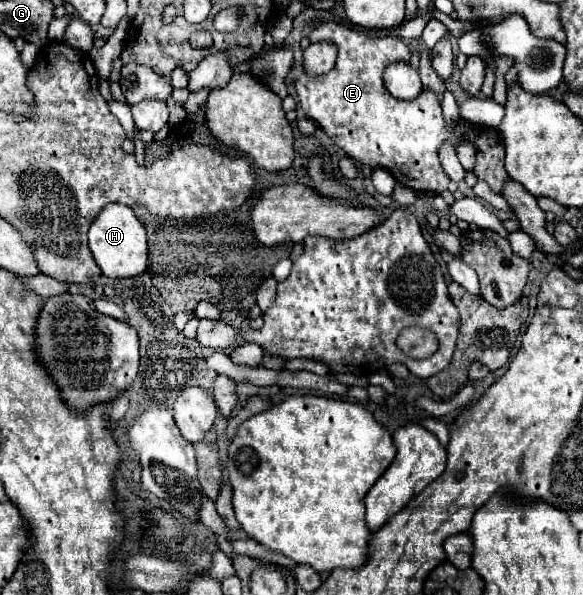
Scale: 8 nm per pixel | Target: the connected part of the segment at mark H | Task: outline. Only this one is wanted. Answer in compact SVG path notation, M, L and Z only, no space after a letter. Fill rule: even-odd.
M110 204L104 208L102 214L92 222L88 230L88 244L94 254L96 264L100 266L102 274L108 278L132 278L140 276L148 268L148 246L144 240L144 224L136 218L130 206Z

